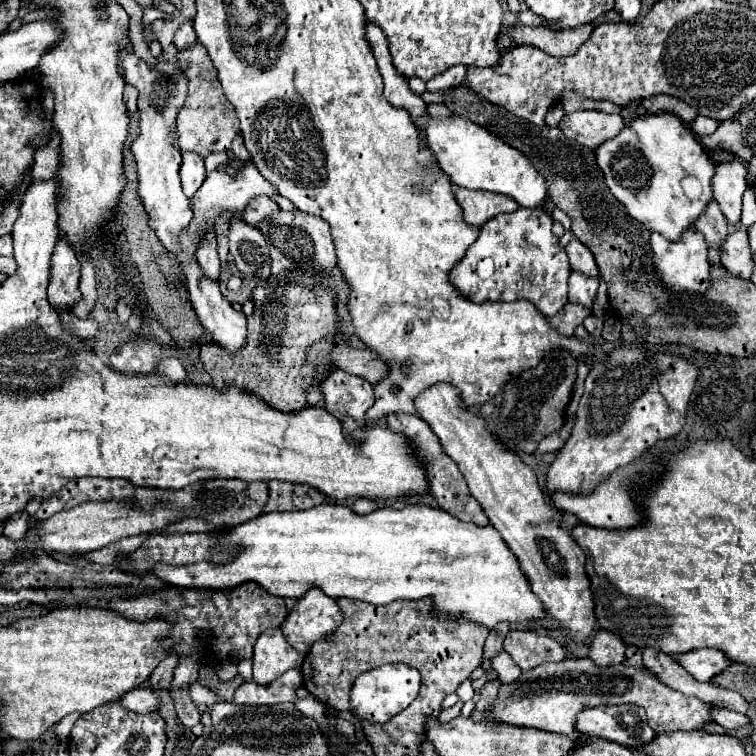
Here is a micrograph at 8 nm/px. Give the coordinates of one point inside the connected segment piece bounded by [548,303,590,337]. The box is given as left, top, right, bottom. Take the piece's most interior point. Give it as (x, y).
(569, 318)

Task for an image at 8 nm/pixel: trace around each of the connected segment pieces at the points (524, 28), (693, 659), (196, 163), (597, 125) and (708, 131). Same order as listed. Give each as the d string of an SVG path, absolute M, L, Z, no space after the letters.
M512 25L508 35L516 41L516 45L534 45L546 51L548 55L566 57L574 55L578 47L590 37L592 25L580 25L566 31L552 31L546 27L528 27L528 25Z
M716 649L688 651L686 655L680 655L676 659L696 681L712 681L720 671L732 665L732 661Z
M182 153L180 177L182 177L184 195L194 195L196 189L198 189L198 187L204 183L204 179L206 179L204 159L200 159L200 155L184 155L184 153Z
M576 111L560 123L562 133L588 149L596 149L604 141L618 135L624 127L622 115L608 115L600 111Z
M698 117L694 123L692 123L692 131L698 135L698 137L704 137L704 135L712 135L718 127L718 121L716 119L710 119L710 117Z

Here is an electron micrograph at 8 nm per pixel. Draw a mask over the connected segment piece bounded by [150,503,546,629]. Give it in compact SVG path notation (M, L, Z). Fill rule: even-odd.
M322 503L306 511L294 509L288 513L262 513L248 523L214 535L214 547L218 553L232 555L232 559L228 563L204 561L190 565L154 563L150 573L170 585L194 589L226 589L244 581L254 581L272 595L294 599L304 595L310 587L320 587L334 599L350 597L374 605L388 605L398 599L416 601L432 597L440 615L462 615L486 625L488 629L500 621L522 623L546 617L542 603L536 601L536 595L532 595L528 579L520 571L516 557L508 551L500 533L492 525L478 527L474 523L464 523L448 515L444 509L424 503L410 503L404 509L382 507L368 515L358 515L350 507L330 503Z

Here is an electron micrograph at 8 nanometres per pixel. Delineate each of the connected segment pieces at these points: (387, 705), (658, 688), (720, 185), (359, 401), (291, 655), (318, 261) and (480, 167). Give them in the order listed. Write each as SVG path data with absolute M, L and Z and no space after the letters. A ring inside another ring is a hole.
M384 665L366 671L360 675L352 687L350 703L354 709L354 715L368 719L372 723L386 723L392 715L400 713L404 707L408 707L420 691L420 673L408 665Z
M586 657L538 665L536 669L522 673L516 683L502 685L496 699L496 721L506 721L518 727L534 727L556 735L572 735L576 715L582 709L624 703L636 703L644 707L648 713L648 723L656 733L698 731L704 727L704 723L712 721L712 711L724 709L720 703L704 703L698 697L688 697L664 685L648 669L636 669L628 665L598 667Z
M740 161L716 165L716 175L712 179L714 199L720 205L724 217L728 219L730 225L740 223L742 195L748 187L746 185L746 175L748 175L748 169Z
M334 369L334 371L328 371L328 375L320 381L318 391L324 395L326 411L332 413L338 421L342 421L346 437L354 437L354 433L358 429L366 427L366 411L374 403L374 391L372 391L372 385L368 381L364 381L360 377L354 377L354 375L346 373L346 371Z
M280 629L264 631L254 645L254 681L272 683L284 671L302 663L302 657L286 643Z
M280 211L278 215L266 219L260 231L266 237L266 243L270 247L272 275L280 275L282 271L292 271L298 267L304 271L320 271L322 277L330 277L338 265L330 227L326 221L316 219L314 215L306 215L302 211L296 211L296 213Z
M458 115L446 121L434 117L430 117L428 121L420 119L416 125L426 131L428 147L434 151L440 169L450 177L452 185L464 189L500 193L514 199L524 209L544 209L548 199L548 183L532 167L532 163L514 147L506 145L504 141L484 131L470 119Z

